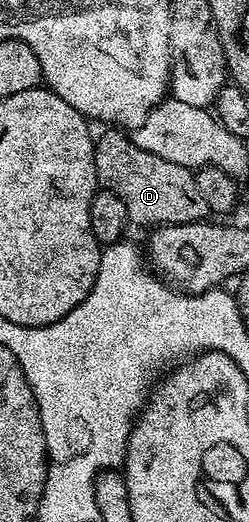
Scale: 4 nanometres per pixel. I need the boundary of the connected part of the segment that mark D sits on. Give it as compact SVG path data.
M104 129L95 136L94 169L96 182L101 188L116 194L126 207L129 224L137 223L140 227L155 229L166 225L182 225L183 223L198 223L209 218L210 212L198 193L195 184L195 174L182 165L174 165L174 161L166 161L166 157L154 157L154 153L146 153L146 149L138 149L138 145L123 130Z

